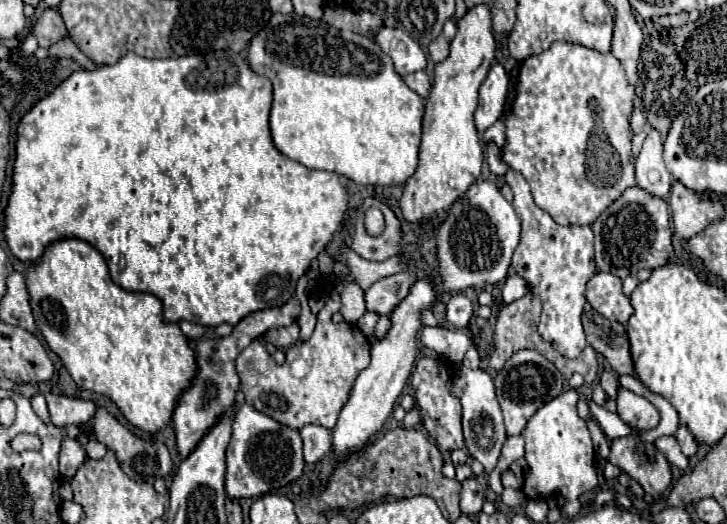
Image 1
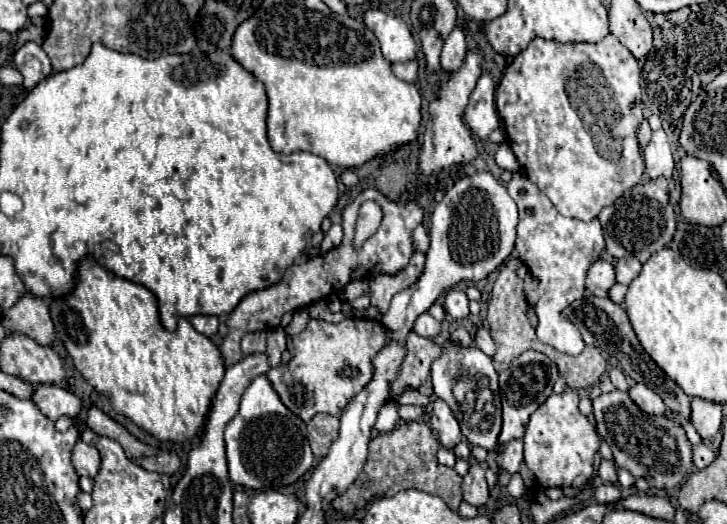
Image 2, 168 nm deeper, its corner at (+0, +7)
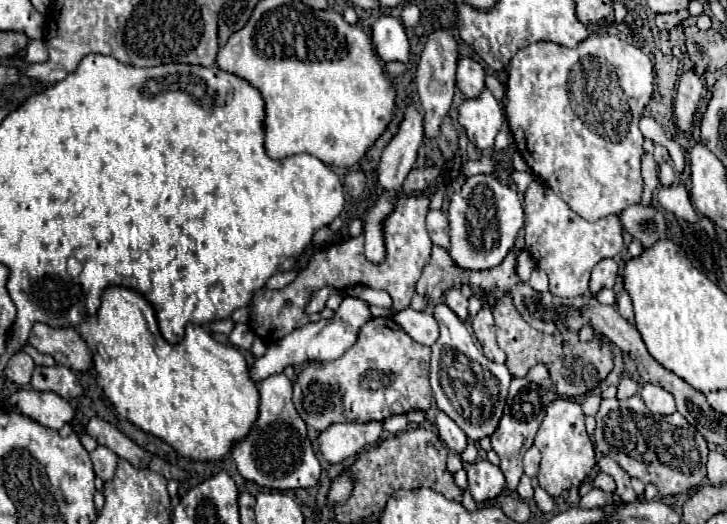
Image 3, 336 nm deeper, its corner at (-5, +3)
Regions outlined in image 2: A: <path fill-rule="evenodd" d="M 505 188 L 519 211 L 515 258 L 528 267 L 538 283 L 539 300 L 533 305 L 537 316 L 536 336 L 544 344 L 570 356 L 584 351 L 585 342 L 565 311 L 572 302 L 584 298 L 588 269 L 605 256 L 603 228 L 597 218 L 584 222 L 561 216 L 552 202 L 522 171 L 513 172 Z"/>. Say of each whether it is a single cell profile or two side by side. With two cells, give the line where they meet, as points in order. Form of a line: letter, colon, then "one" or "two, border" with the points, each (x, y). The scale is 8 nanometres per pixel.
A: one

